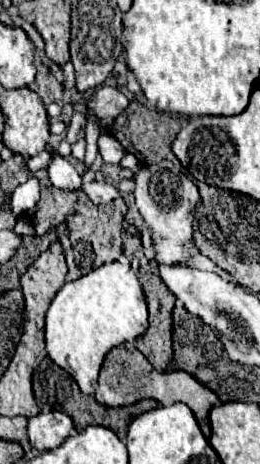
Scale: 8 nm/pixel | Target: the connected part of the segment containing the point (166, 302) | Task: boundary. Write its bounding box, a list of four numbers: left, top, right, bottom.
[136,256,174,370]

